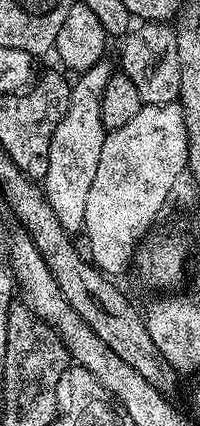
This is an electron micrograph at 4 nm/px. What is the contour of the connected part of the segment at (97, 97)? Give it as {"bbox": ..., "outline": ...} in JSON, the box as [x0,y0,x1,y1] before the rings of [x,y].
{"bbox":[41,60,113,235],"outline":[[[110,60],[98,61],[74,78],[69,95],[69,111],[57,123],[53,139],[49,143],[49,171],[41,179],[43,193],[49,199],[61,227],[75,235],[85,223],[85,203],[89,199],[89,187],[93,187],[93,178],[97,176],[97,163],[101,163],[101,147],[105,143],[108,130],[103,128],[101,119],[101,98],[109,84],[113,72]]]}

